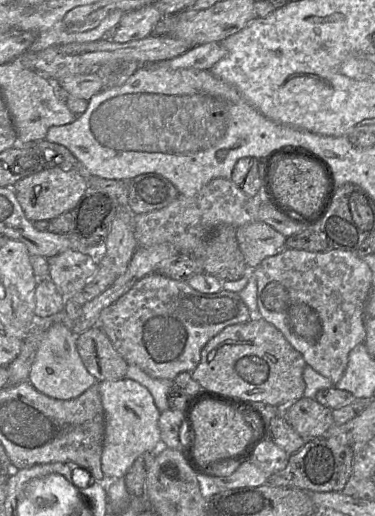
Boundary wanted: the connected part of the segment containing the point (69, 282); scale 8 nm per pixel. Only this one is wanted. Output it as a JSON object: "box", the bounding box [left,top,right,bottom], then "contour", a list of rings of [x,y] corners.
{"box":[47,250,98,300],"contour":[[[66,250],[47,260],[48,278],[65,300],[81,293],[98,268],[98,259],[95,256],[75,250]]]}

